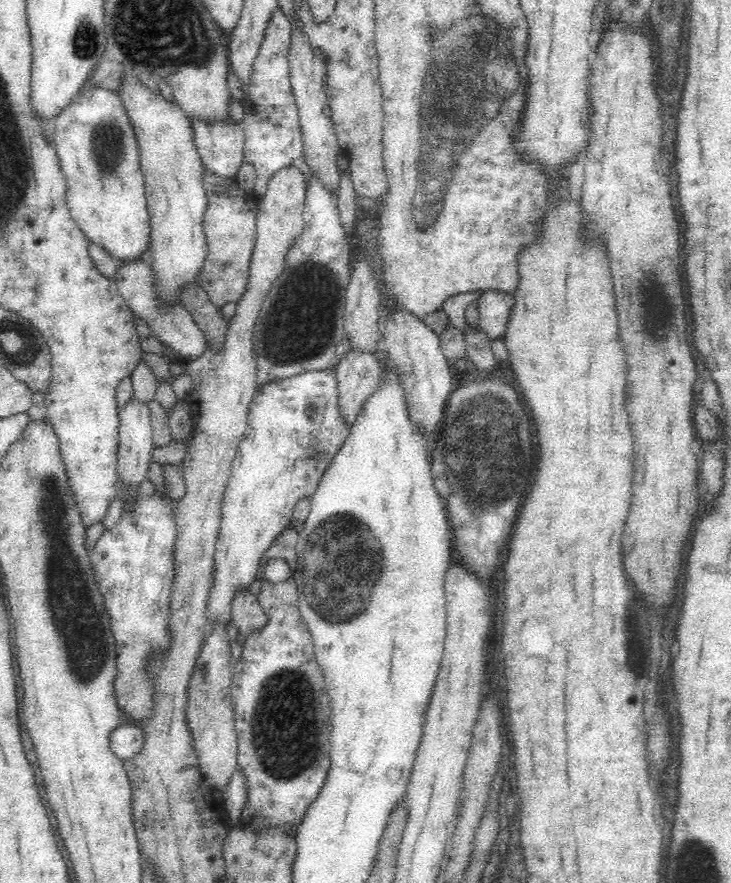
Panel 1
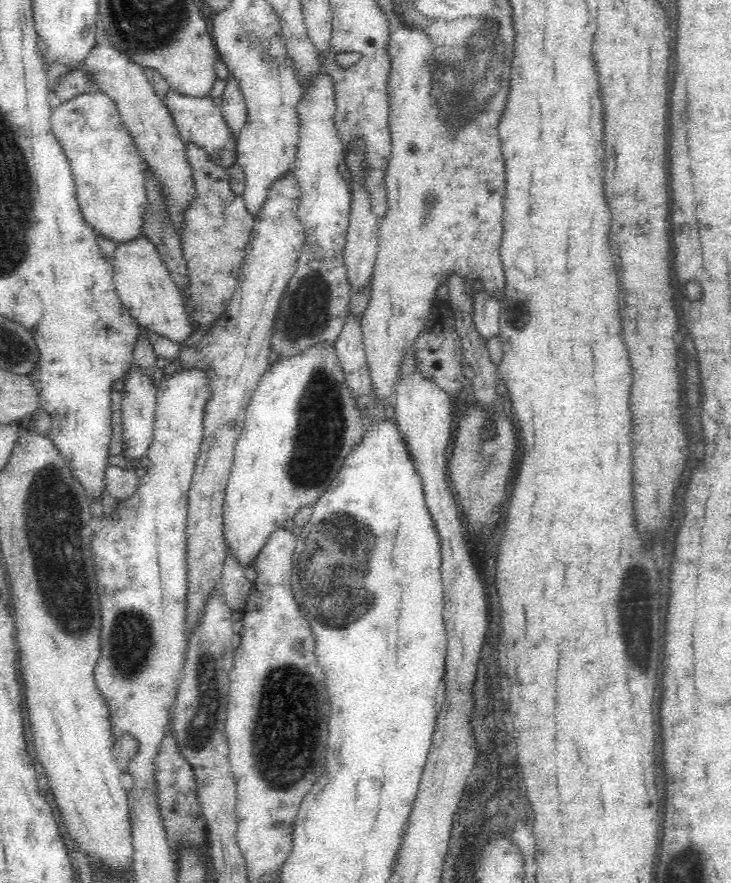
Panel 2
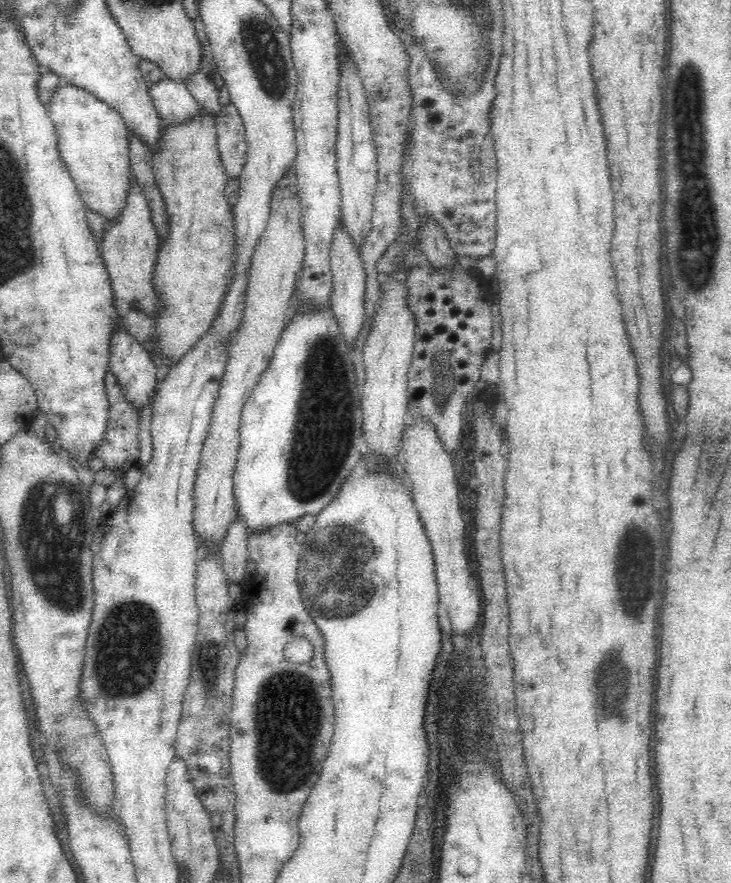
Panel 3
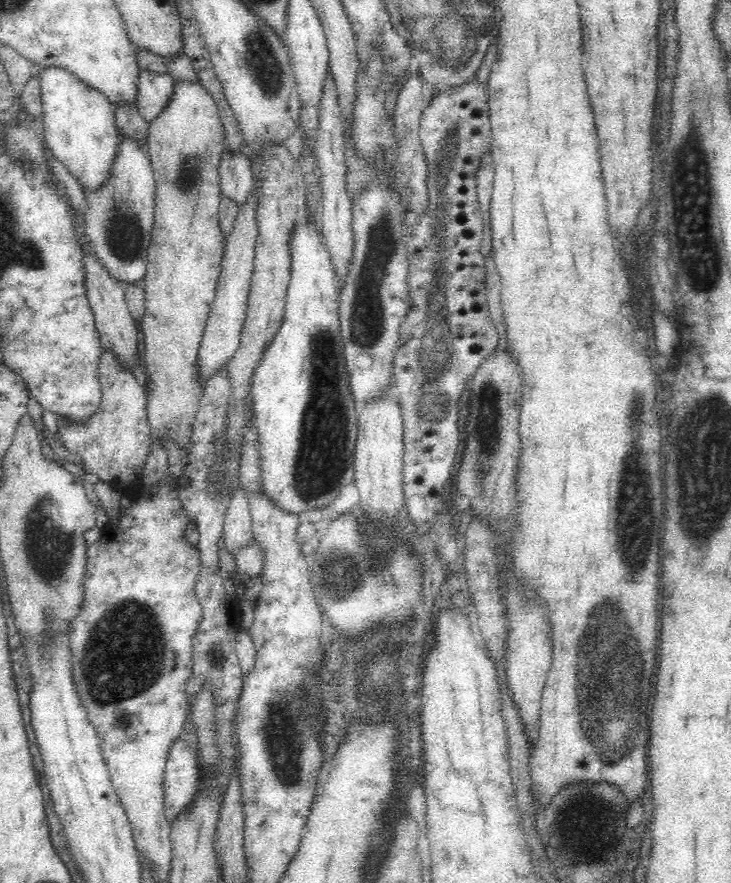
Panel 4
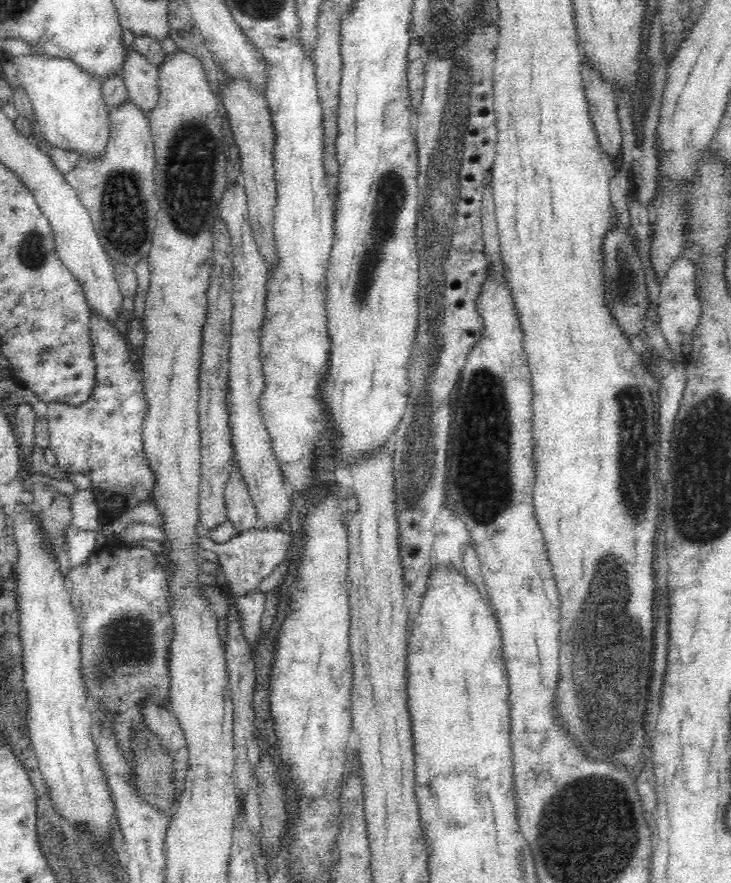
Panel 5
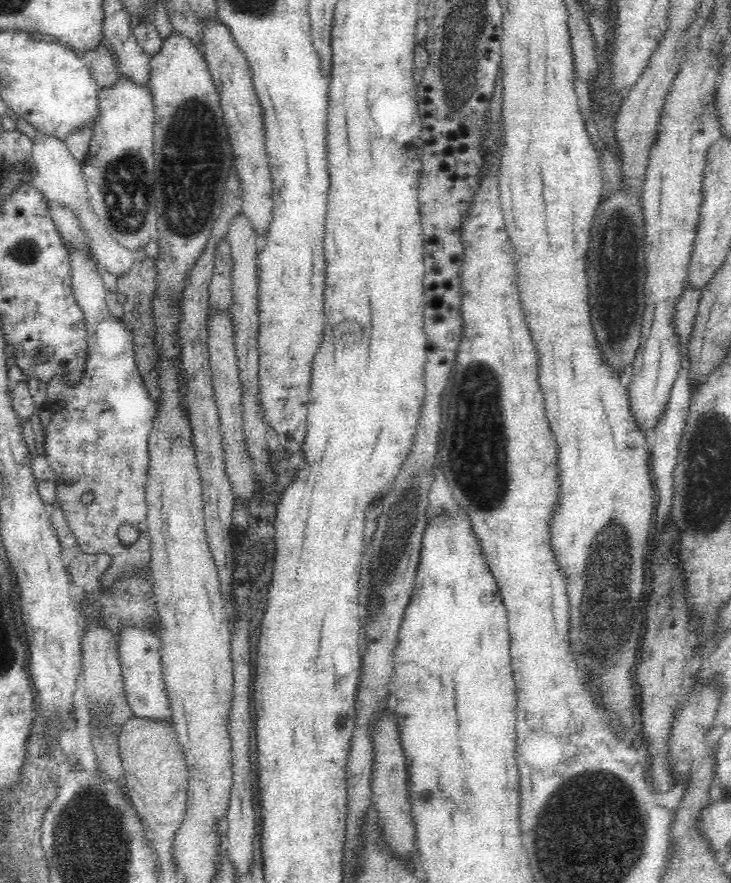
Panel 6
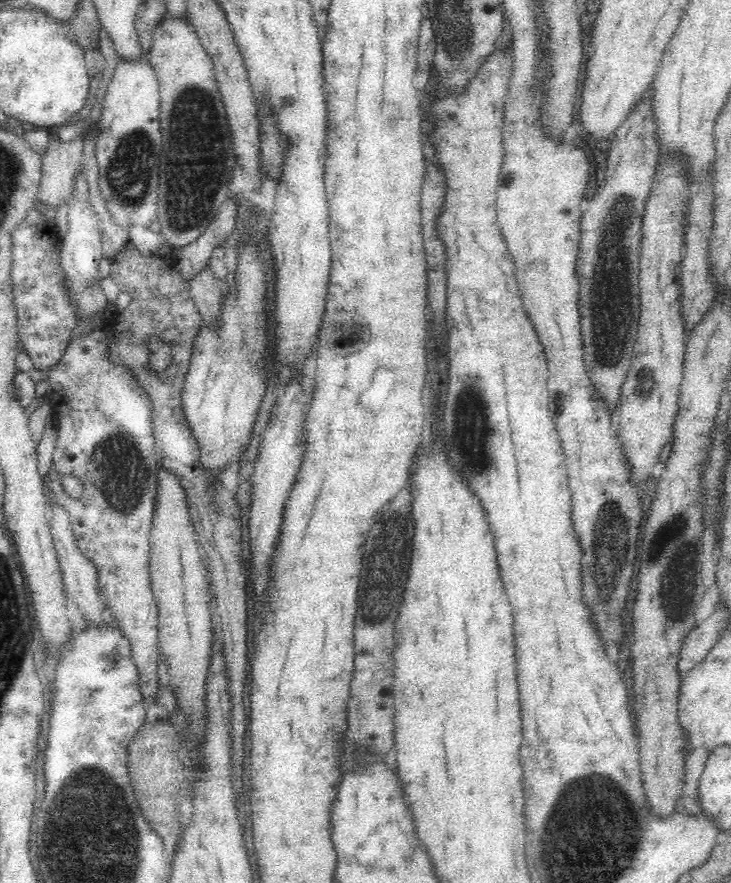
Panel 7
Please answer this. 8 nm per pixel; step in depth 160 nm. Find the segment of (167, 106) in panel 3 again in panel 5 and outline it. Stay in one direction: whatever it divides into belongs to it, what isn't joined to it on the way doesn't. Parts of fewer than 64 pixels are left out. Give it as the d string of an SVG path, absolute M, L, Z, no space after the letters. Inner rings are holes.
M130 50L124 62L122 77L129 92L130 102L149 120L160 98L158 67L150 64L142 54Z

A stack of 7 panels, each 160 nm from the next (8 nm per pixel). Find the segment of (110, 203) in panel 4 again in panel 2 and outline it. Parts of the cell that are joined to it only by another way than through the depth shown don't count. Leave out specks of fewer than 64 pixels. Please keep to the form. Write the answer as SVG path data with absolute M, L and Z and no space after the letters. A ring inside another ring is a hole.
M144 234L128 245L116 246L112 260L113 283L122 304L130 311L144 332L156 332L166 340L186 344L195 325L190 321L186 302L179 288L172 282L170 273L152 242Z

